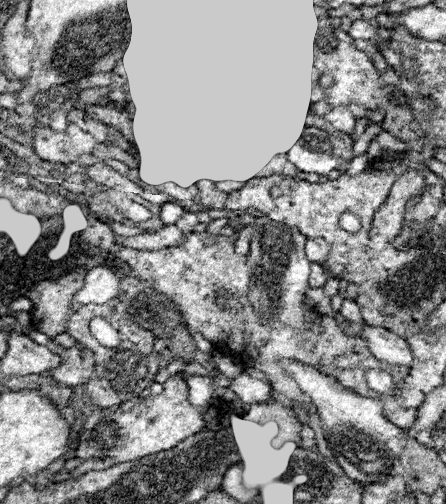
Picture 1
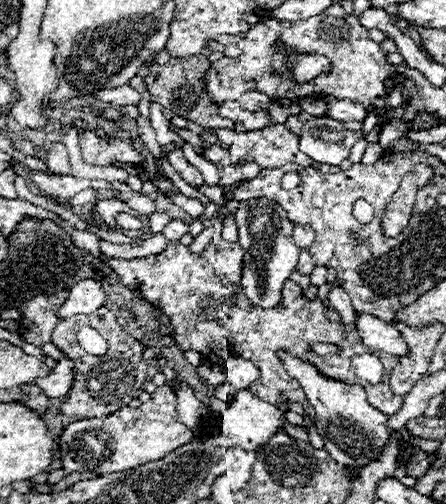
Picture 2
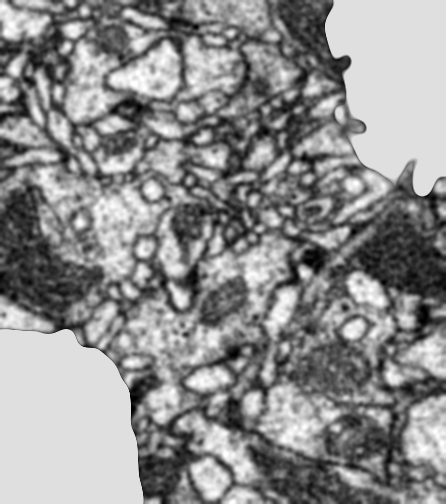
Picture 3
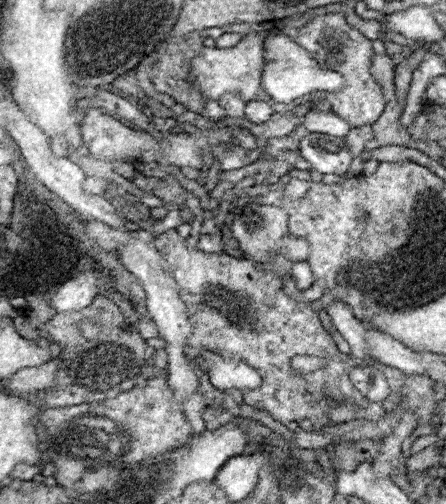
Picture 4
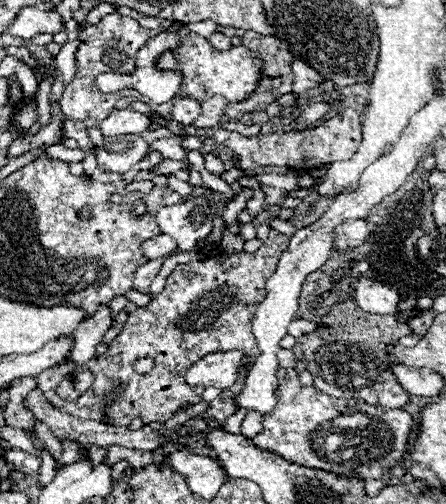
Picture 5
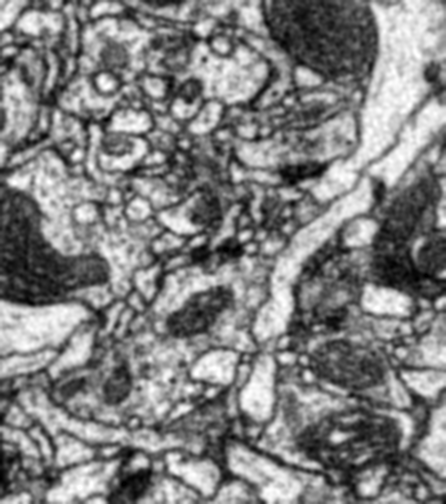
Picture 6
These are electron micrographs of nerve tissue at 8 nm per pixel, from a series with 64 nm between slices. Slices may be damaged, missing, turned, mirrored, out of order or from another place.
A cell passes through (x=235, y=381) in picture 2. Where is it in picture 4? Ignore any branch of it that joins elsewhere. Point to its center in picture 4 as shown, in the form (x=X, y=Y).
(x=226, y=374)

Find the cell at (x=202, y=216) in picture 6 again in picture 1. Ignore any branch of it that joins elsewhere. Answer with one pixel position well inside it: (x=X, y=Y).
(x=279, y=265)

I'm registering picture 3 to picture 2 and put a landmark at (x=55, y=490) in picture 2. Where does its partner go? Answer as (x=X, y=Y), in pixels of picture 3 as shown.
(x=390, y=478)

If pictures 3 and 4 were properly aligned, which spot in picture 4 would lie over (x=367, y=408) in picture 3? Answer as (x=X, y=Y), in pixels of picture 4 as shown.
(x=78, y=408)

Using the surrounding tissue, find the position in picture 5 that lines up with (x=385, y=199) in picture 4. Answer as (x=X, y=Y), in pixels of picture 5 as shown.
(x=60, y=199)

